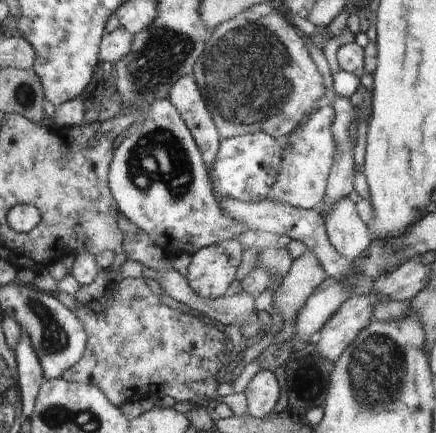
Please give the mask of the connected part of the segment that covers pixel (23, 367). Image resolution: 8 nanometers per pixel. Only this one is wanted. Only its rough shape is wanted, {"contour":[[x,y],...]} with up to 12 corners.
{"contour":[[24,329],[16,346],[24,413],[30,417],[45,378]]}

